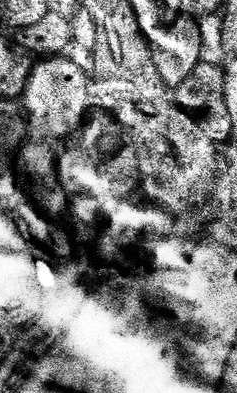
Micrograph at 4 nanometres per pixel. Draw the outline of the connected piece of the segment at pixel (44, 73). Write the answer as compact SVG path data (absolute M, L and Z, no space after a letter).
M50 56L39 66L35 65L31 69L24 83L24 99L26 98L26 114L30 117L30 126L35 130L37 137L42 140L50 138L66 138L70 133L77 131L83 125L88 111L92 106L92 82L86 74L74 62L69 62L66 56Z

